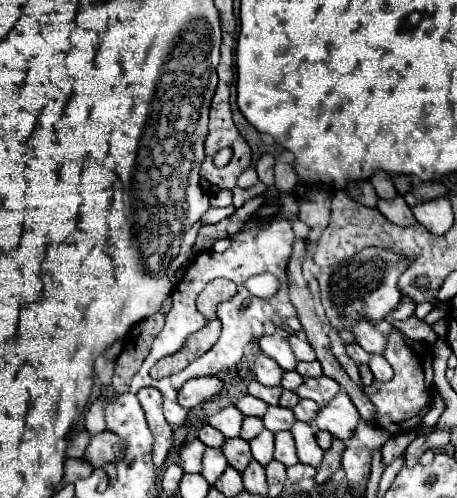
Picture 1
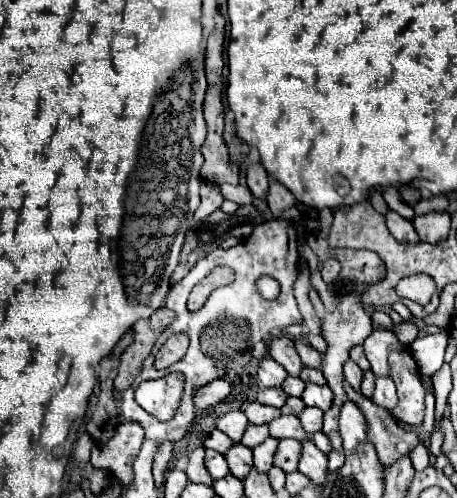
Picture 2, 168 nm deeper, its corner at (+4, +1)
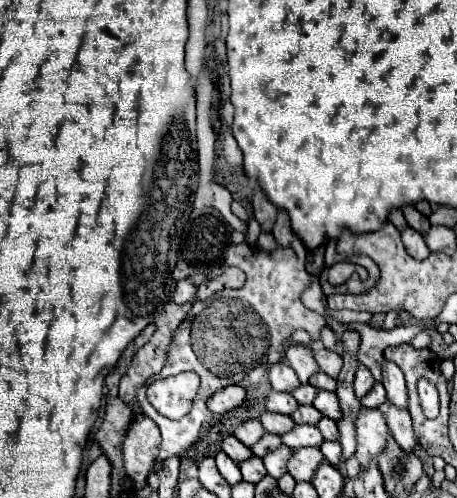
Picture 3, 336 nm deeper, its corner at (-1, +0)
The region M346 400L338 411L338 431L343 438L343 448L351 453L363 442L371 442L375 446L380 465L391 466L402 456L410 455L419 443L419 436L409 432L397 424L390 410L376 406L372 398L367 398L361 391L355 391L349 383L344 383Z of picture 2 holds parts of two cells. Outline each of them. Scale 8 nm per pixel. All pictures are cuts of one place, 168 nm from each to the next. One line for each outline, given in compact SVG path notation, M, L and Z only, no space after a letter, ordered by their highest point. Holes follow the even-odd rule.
M344 383L346 399L357 405L367 422L367 441L375 446L380 465L391 466L402 456L410 455L419 436L397 424L390 410L376 406L372 398Z
M348 399L344 400L338 411L338 431L343 438L343 448L346 453L354 452L359 444L367 441L365 415Z

